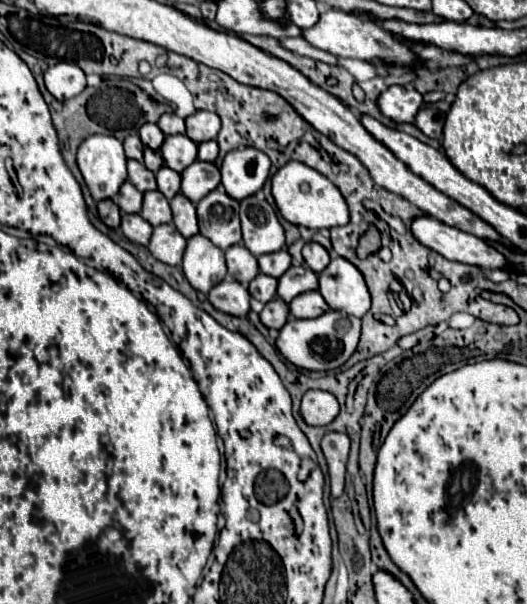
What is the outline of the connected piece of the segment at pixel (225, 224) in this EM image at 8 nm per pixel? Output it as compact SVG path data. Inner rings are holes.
M221 185L197 203L197 219L199 233L215 247L225 251L231 245L241 243L239 201L229 197Z

